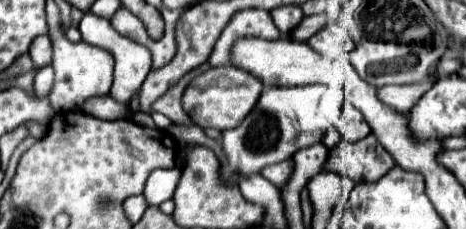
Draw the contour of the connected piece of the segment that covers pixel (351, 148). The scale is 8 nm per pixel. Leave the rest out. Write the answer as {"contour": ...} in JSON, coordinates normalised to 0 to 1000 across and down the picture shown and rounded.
{"contour":[[[796,581],[775,616],[745,624],[736,607],[723,642],[715,642],[706,659],[697,747],[715,747],[770,808],[770,799],[805,799],[843,721],[848,721],[843,686]]]}

